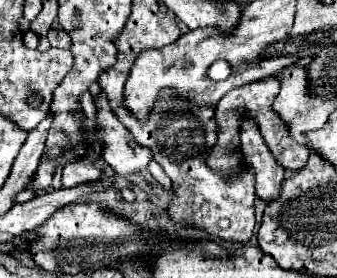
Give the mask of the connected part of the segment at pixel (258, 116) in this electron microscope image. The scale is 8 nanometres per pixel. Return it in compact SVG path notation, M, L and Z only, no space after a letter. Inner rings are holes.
M270 76L270 78L258 80L254 84L234 88L218 102L218 106L214 108L216 122L218 122L218 142L210 148L210 154L206 156L206 166L208 168L212 168L222 178L232 178L234 172L242 172L242 168L236 164L236 154L240 154L240 124L242 124L244 118L252 118L258 124L260 134L262 134L268 150L272 152L272 156L276 158L276 162L282 168L298 172L306 166L310 156L309 149L294 142L292 136L290 136L290 126L272 108L278 92L280 92L280 80L276 76Z

